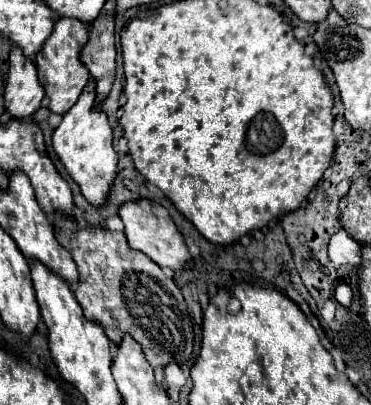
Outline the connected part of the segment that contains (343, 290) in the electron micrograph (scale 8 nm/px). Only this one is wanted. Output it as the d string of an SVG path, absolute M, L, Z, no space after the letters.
M338 283L338 285L336 285L334 301L336 301L338 305L342 305L342 307L348 307L348 305L350 305L350 301L352 301L352 291L350 291L350 287L348 287L346 283Z

